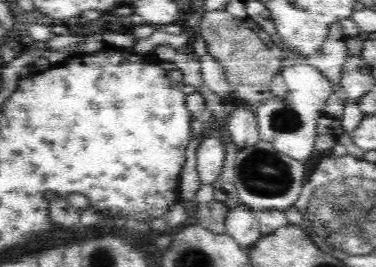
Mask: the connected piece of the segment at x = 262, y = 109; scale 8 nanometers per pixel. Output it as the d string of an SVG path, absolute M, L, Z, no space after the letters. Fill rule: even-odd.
M289 65L280 72L280 77L287 84L287 95L274 95L271 99L254 107L261 139L273 144L283 156L291 156L295 160L306 161L315 147L317 137L317 119L322 114L333 84L312 65Z

